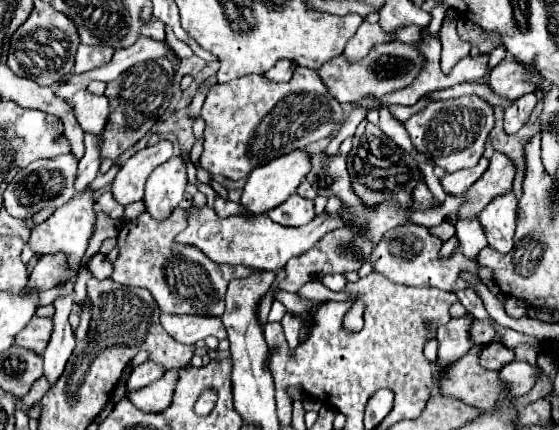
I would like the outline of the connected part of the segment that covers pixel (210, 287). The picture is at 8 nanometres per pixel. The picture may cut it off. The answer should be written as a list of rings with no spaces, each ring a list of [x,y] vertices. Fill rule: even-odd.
[[[181,208],[171,212],[171,216],[165,220],[155,220],[143,212],[139,218],[123,222],[117,236],[117,246],[109,254],[115,264],[111,278],[127,286],[147,288],[165,314],[221,316],[229,282],[247,278],[255,270],[251,270],[251,266],[215,264],[199,248],[175,242],[175,236],[183,228],[187,228],[187,212]]]

